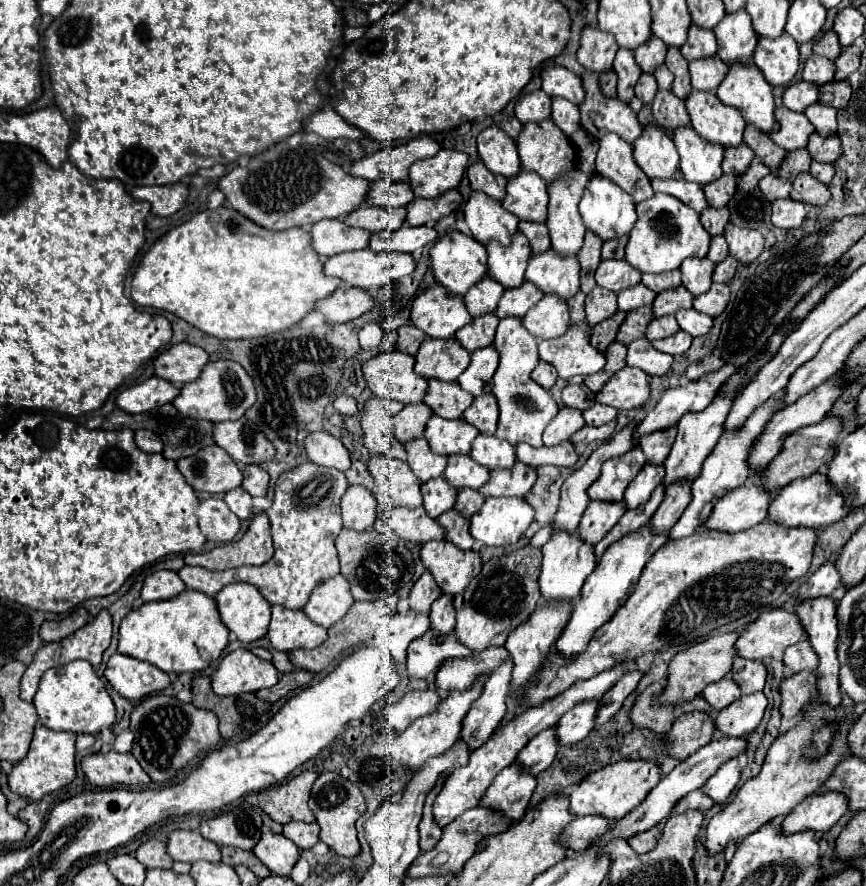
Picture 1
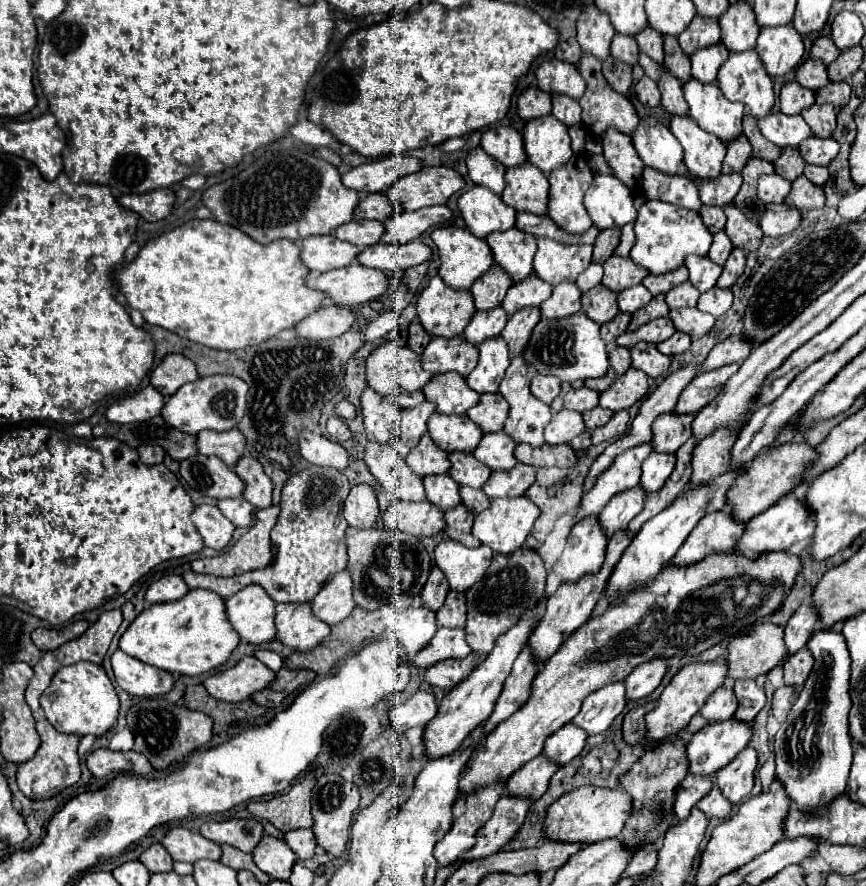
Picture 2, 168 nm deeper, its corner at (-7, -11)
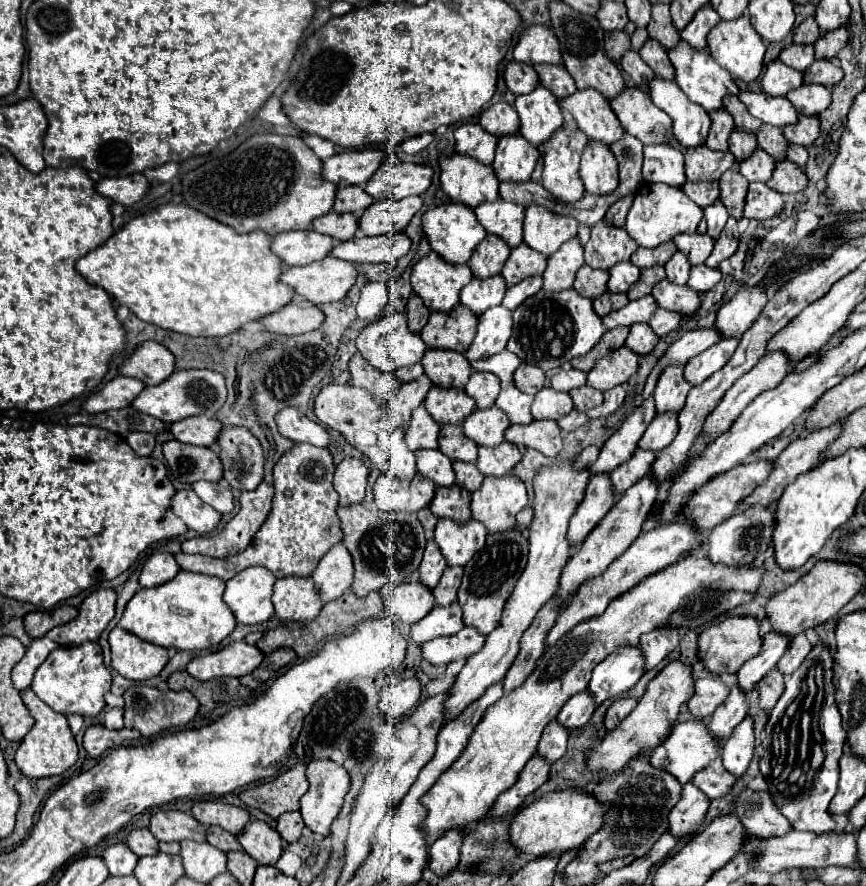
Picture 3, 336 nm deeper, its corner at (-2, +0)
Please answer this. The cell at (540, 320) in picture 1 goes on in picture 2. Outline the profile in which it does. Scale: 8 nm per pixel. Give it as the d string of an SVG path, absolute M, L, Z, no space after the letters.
M559 283L559 287L553 287L553 293L549 299L543 301L541 315L547 319L559 319L563 315L571 315L581 311L581 291L577 283Z

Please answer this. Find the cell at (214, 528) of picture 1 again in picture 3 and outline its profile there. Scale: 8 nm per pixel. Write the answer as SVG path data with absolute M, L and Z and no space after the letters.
M178 490L172 498L172 510L176 512L178 518L186 522L186 526L202 536L212 534L222 518L218 510L208 506L198 498L194 490Z

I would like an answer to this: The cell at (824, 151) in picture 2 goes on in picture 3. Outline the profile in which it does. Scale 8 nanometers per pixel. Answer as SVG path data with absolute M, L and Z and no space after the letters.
M800 116L798 124L784 128L784 136L790 144L808 148L820 136L820 118L818 116Z

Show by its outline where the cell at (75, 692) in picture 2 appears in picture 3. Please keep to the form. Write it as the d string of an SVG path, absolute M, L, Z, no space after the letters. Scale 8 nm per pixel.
M86 642L78 648L56 648L36 670L32 680L34 694L40 696L52 710L60 714L80 714L84 718L94 718L102 712L104 694L110 692L112 676L102 662L102 648L98 642Z

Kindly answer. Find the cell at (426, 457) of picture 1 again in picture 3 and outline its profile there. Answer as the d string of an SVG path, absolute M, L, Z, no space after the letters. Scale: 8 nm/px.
M422 406L412 412L412 420L410 420L410 426L406 428L404 442L412 452L436 450L438 434L440 434L440 426L434 424L434 420L430 420L430 414Z

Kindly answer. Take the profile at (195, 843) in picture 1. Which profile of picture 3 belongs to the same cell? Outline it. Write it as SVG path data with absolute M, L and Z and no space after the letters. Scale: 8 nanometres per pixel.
M180 810L156 812L150 820L150 832L160 842L182 842L182 840L204 842L206 840L206 826L194 820L188 812L180 812Z

